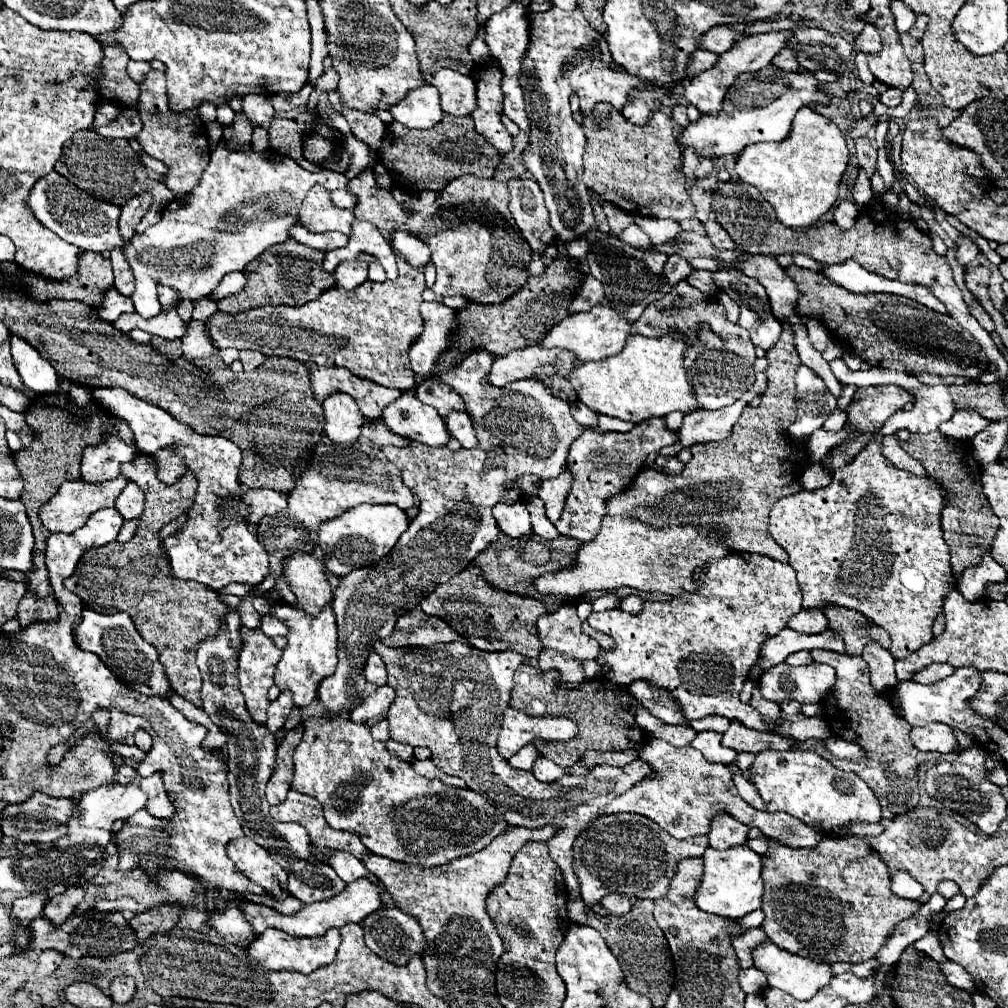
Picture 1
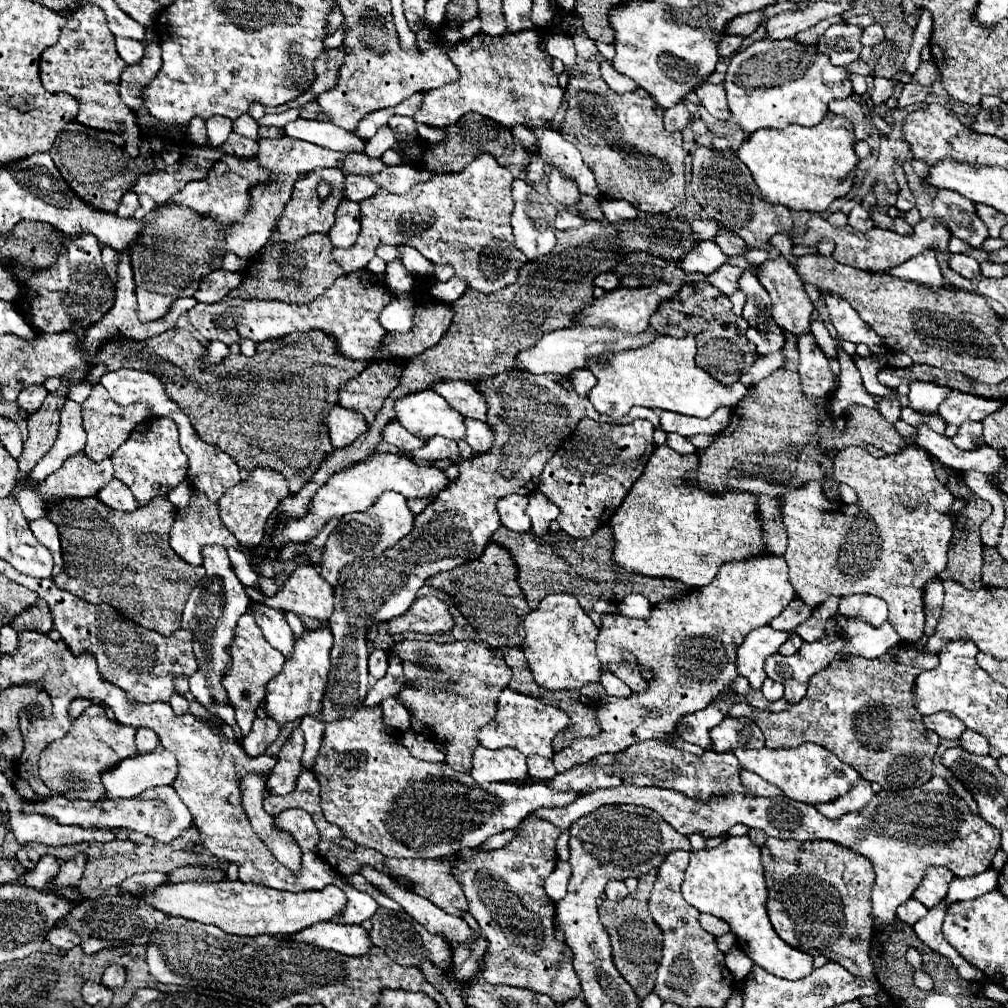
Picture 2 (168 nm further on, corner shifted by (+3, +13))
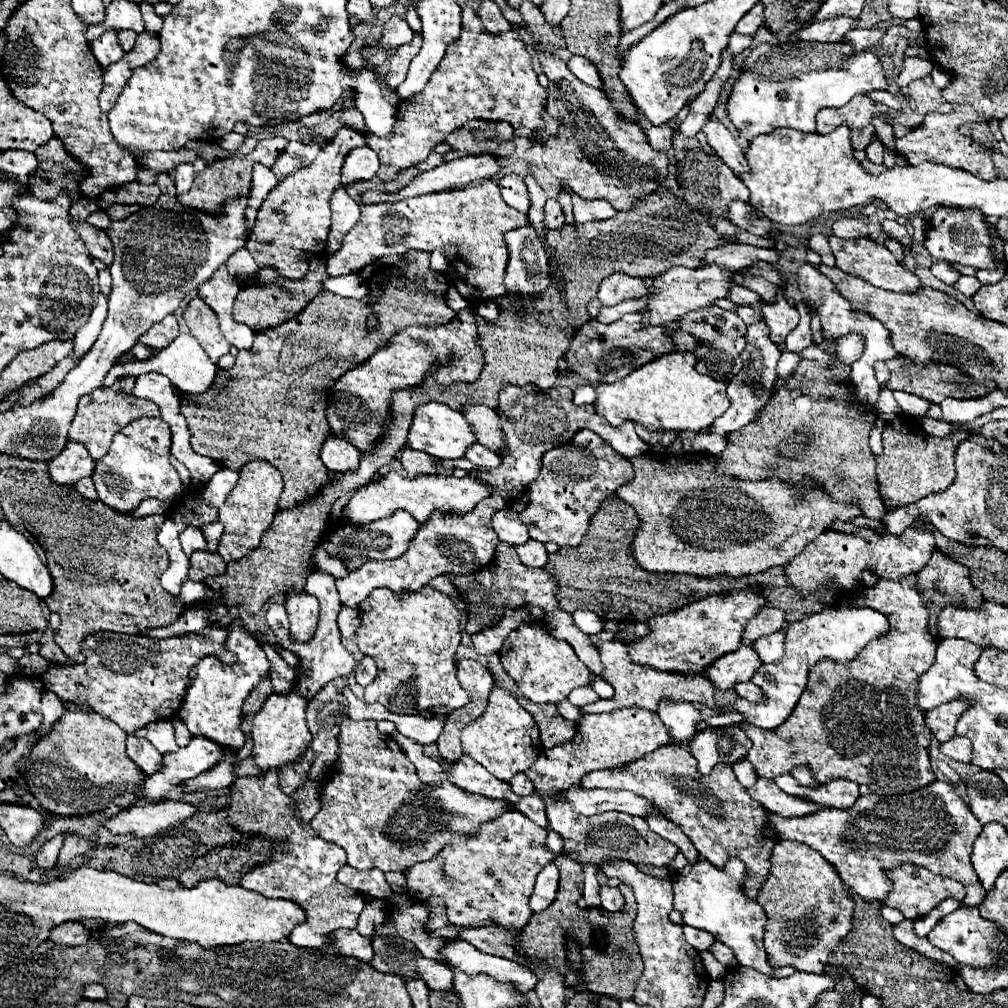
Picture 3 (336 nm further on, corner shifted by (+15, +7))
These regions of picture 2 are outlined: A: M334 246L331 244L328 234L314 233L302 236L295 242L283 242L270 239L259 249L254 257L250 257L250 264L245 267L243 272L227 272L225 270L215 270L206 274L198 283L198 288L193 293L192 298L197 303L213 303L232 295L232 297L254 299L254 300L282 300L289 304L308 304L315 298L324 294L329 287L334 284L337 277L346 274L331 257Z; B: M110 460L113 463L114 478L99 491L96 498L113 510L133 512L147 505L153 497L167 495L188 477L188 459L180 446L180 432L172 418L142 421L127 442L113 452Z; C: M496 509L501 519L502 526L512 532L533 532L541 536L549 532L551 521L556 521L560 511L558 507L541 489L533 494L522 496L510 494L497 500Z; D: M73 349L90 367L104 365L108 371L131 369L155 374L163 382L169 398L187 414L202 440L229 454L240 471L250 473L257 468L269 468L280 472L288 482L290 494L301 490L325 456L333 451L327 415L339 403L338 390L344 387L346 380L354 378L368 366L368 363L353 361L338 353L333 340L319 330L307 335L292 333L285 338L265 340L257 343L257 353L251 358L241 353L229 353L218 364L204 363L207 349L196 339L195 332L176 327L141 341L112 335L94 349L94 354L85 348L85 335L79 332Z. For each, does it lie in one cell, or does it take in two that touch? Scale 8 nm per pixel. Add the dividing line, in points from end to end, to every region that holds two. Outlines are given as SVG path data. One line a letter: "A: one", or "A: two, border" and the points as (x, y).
A: two, border (241, 272), (240, 282), (228, 292), (229, 294)
B: two, border (114, 477), (120, 479), (128, 487), (138, 506)
C: two, border (528, 497), (525, 510), (531, 523), (531, 530)
D: one

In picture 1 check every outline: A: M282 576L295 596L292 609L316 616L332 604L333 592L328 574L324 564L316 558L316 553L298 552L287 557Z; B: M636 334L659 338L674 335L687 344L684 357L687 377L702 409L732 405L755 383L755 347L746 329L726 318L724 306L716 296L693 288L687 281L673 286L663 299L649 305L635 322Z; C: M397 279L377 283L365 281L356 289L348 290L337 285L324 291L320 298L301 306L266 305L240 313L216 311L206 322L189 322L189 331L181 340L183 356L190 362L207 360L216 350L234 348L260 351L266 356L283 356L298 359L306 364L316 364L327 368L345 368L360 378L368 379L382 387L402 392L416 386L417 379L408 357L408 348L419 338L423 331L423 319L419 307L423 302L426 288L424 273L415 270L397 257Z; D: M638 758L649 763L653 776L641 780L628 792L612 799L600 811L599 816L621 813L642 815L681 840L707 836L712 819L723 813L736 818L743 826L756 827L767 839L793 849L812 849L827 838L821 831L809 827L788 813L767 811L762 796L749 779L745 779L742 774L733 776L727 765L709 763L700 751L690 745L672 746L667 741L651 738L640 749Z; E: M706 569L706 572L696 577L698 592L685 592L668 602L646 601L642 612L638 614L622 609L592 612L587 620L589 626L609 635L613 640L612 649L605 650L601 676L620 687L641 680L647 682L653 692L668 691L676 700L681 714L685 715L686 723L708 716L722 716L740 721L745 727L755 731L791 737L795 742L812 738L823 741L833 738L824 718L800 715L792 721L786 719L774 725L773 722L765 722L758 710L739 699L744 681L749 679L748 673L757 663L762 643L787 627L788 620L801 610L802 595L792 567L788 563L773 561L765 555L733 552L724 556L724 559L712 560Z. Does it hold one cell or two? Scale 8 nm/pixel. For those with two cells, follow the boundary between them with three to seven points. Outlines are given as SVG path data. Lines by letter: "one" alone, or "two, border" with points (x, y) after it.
A: one
B: one
C: two, border (204, 322), (204, 333), (217, 349)
D: two, border (733, 776), (732, 782), (739, 796), (751, 806), (766, 811)
E: one

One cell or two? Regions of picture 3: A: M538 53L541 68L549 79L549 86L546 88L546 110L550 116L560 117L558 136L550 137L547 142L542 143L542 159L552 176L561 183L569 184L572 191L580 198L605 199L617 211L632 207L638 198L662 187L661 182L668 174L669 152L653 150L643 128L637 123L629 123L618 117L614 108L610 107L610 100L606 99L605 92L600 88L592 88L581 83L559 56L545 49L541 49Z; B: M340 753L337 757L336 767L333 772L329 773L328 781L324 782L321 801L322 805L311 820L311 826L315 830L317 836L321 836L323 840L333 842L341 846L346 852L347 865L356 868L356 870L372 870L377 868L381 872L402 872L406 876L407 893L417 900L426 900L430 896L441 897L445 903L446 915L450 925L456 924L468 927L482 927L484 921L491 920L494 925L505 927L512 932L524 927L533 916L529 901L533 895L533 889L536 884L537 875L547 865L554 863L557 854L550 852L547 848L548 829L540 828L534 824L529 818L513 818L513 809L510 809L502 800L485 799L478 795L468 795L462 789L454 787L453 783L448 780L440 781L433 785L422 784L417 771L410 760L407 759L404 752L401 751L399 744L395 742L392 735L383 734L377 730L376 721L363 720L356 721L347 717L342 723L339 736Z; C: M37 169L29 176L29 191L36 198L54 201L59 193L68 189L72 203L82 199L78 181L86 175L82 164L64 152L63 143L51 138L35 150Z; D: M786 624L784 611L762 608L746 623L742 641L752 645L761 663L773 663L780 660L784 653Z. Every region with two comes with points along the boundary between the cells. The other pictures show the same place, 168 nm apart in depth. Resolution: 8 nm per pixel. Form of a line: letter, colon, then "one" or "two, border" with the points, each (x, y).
A: one
B: two, border (509, 809), (484, 821), (472, 834), (455, 834), (430, 859), (417, 862), (403, 872)
C: one
D: two, border (784, 630), (766, 633), (750, 643)

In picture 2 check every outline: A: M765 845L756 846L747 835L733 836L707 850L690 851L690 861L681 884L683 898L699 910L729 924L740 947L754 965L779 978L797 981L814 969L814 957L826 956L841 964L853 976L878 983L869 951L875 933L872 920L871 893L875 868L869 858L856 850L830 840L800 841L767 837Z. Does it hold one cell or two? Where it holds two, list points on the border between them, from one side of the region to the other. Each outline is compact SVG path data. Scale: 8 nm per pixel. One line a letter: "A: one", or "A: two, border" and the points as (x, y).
A: two, border (760, 848), (759, 858), (767, 892), (765, 909), (770, 924), (790, 945), (814, 956)

